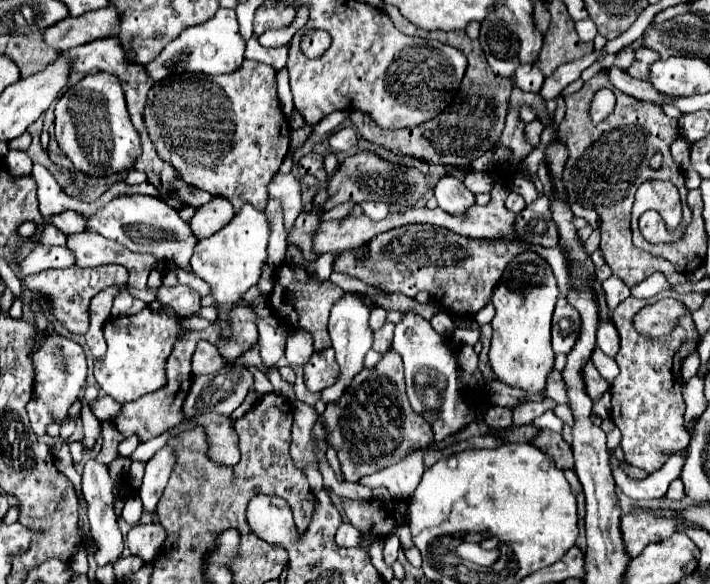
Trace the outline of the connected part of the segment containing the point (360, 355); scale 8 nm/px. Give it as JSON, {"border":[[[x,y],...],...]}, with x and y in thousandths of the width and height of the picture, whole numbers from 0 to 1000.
{"border":[[[485,502],[485,509],[470,519],[468,536],[465,536],[462,567],[468,580],[468,598],[473,601],[473,618],[479,625],[479,649],[468,663],[459,663],[451,670],[459,690],[473,687],[487,666],[487,659],[493,659],[496,646],[513,628],[513,608],[524,594],[524,577],[527,577],[527,567],[521,563],[518,546],[521,546],[521,522],[515,522],[504,502]]]}

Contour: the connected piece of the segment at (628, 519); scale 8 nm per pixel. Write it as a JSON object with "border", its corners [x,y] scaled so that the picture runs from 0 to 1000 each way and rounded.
{"border":[[[907,875],[876,882],[876,916],[887,954],[901,950],[904,940],[921,926],[941,923],[949,909],[952,896],[941,885],[927,885],[921,878],[907,878]]]}

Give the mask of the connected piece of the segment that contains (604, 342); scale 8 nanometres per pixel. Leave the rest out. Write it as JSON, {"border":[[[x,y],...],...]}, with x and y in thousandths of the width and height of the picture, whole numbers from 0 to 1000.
{"border":[[[848,553],[842,560],[842,570],[839,570],[839,591],[856,608],[856,611],[865,611],[865,604],[870,604],[870,567],[862,553]]]}

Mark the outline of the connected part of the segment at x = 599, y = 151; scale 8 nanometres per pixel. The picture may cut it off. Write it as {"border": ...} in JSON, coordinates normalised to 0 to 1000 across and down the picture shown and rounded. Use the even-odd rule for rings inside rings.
{"border":[[[845,118],[831,139],[823,140],[823,149],[804,163],[794,166],[797,176],[797,200],[786,214],[786,241],[800,255],[800,276],[794,283],[794,317],[797,334],[803,344],[817,348],[820,354],[837,358],[845,372],[845,399],[848,416],[845,430],[851,437],[851,447],[859,454],[862,467],[873,474],[885,491],[893,491],[896,485],[915,474],[921,464],[932,464],[946,488],[969,485],[966,467],[952,464],[944,447],[935,447],[935,440],[924,440],[913,430],[904,430],[890,420],[890,399],[887,396],[889,361],[893,348],[893,330],[904,317],[904,310],[913,307],[941,307],[954,320],[961,348],[959,384],[946,397],[942,397],[942,416],[956,413],[975,380],[975,363],[968,349],[969,324],[965,317],[961,293],[949,283],[944,265],[944,248],[958,235],[955,211],[946,200],[938,200],[932,187],[921,176],[904,176],[893,166],[885,166],[882,159],[865,156],[868,163],[868,187],[854,200],[854,207],[837,214],[828,204],[828,180],[837,166],[837,159],[848,149],[859,149],[859,135]],[[921,262],[932,265],[932,286],[918,289],[915,269]]]}

